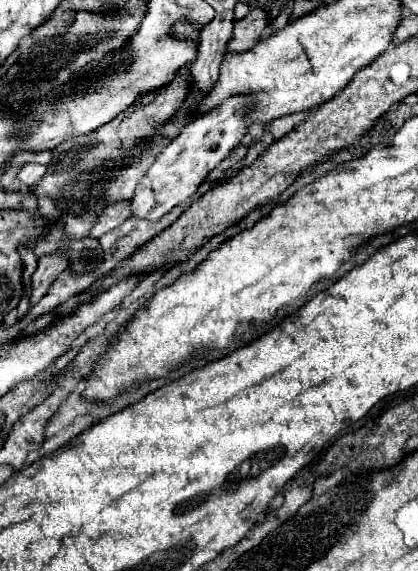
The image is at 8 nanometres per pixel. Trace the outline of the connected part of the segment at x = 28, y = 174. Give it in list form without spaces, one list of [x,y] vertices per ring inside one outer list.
[[[26,163],[26,165],[20,169],[18,179],[20,179],[22,183],[26,183],[26,185],[34,185],[34,183],[44,175],[44,169],[46,169],[46,167],[42,167],[42,165]]]

